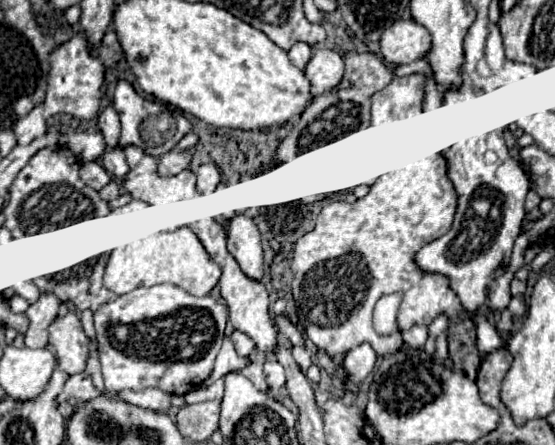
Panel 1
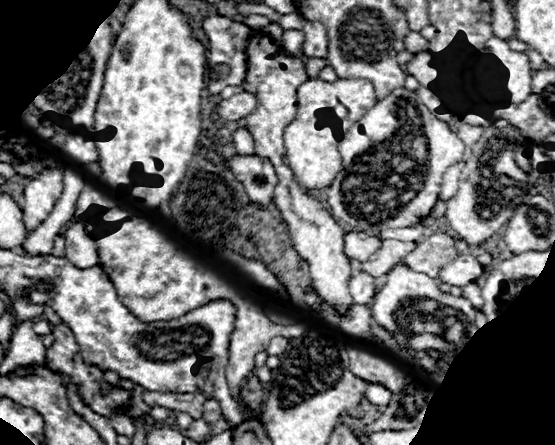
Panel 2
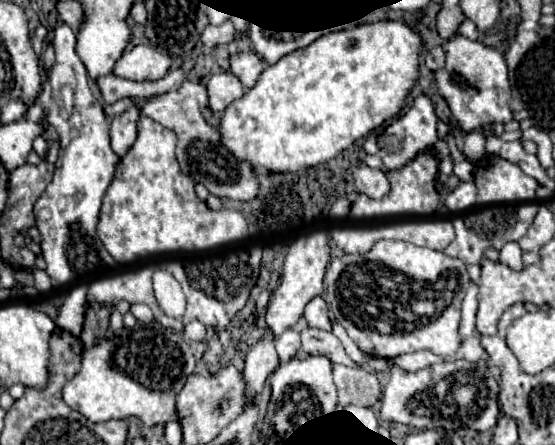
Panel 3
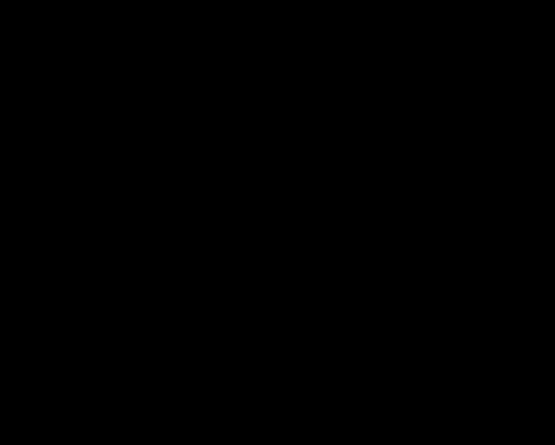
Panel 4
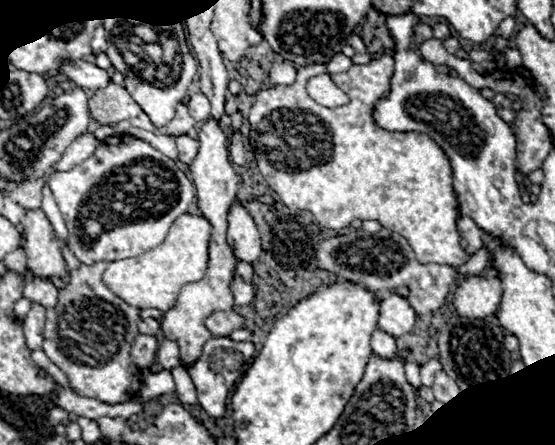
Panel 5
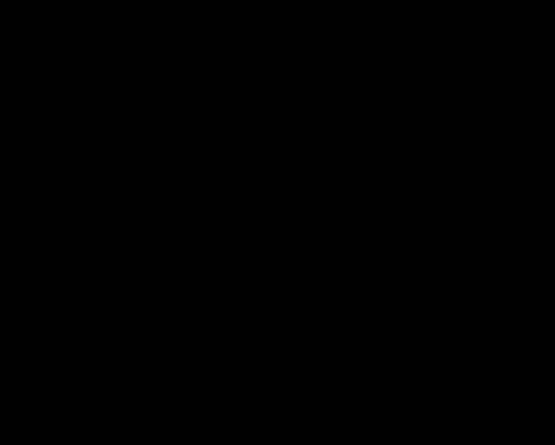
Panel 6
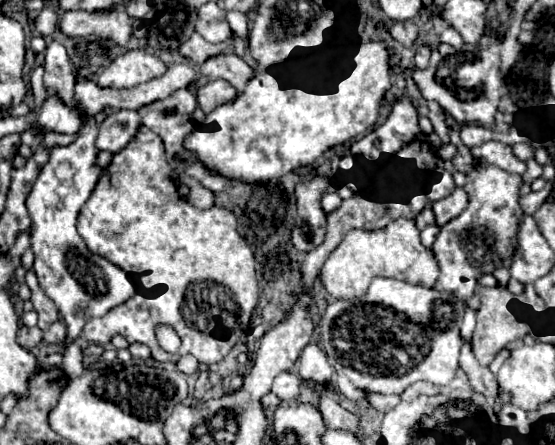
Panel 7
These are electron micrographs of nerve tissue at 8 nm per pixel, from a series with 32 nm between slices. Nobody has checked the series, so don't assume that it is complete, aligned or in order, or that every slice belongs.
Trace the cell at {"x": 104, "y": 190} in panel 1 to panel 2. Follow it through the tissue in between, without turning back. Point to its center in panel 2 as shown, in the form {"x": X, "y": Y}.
{"x": 314, "y": 67}

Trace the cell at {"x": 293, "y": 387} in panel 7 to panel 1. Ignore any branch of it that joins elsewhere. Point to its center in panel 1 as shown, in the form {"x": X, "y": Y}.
{"x": 274, "y": 376}

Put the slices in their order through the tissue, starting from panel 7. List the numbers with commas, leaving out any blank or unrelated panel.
7, 2, 3, 5, 1

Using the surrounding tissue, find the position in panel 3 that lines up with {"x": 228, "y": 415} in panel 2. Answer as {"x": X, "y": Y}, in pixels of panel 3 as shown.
{"x": 65, "y": 314}

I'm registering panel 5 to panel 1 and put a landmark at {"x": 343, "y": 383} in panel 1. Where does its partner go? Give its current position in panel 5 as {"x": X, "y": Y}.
{"x": 255, "y": 66}

